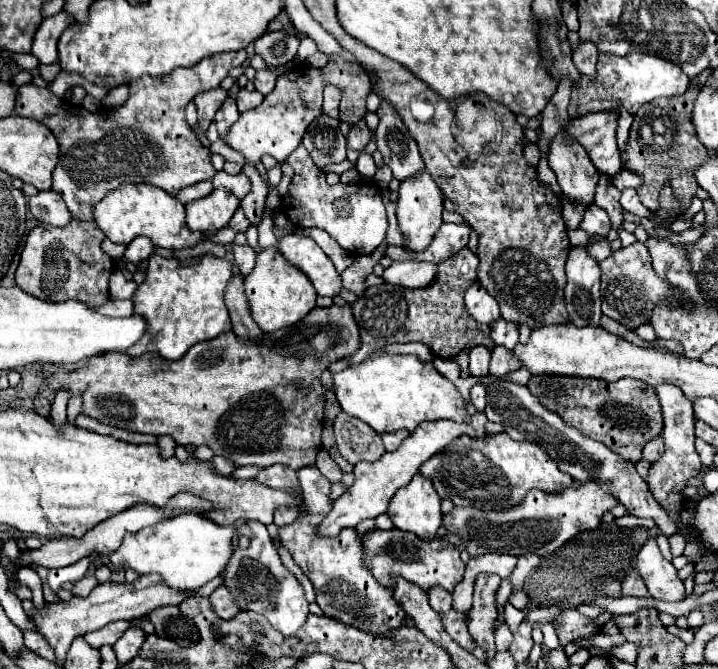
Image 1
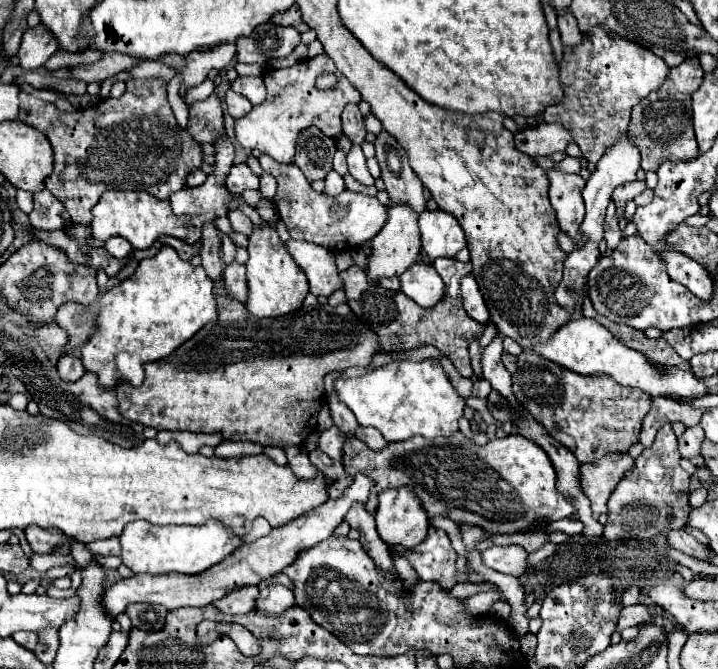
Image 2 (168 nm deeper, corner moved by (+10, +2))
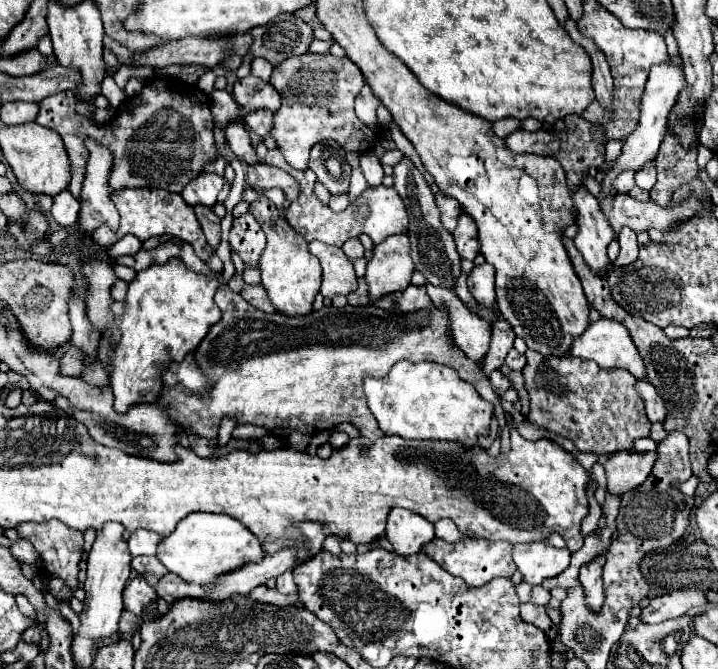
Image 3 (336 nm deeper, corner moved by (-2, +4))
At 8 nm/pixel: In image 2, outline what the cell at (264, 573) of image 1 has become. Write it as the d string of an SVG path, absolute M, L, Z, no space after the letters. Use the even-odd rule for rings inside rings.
M270 583L264 591L260 591L256 605L258 605L258 611L280 615L294 605L294 595L288 587L280 583Z

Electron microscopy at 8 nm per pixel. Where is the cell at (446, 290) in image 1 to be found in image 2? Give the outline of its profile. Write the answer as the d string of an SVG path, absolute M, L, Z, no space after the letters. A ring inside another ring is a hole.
M438 259L434 267L446 285L446 301L442 301L442 305L436 305L436 309L422 309L420 305L414 305L414 301L406 297L402 291L398 293L388 291L380 285L370 285L358 301L348 301L348 305L358 317L362 319L366 319L366 315L370 317L368 323L378 333L384 349L408 351L422 345L434 345L436 349L442 351L442 355L446 355L452 361L452 365L462 377L472 377L468 343L470 339L480 337L484 331L484 325L468 317L460 297L460 279L472 271L472 263L460 263L456 259Z

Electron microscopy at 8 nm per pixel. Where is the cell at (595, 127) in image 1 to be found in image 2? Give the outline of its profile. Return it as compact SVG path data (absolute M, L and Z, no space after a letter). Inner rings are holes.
M540 123L538 127L526 127L520 129L514 135L514 147L530 157L538 155L552 155L552 153L562 153L566 145L572 141L570 133L562 129L562 125L550 125L550 123Z

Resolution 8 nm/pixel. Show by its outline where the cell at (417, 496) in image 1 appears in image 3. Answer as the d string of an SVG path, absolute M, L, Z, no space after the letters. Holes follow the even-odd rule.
M394 509L388 515L386 539L394 545L398 555L412 555L424 549L434 539L434 525L422 515L414 515L406 509Z

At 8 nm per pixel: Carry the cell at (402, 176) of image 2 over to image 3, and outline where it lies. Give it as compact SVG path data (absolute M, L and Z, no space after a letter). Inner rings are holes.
M406 155L394 167L394 189L402 197L402 201L406 205L406 213L410 217L408 235L412 241L412 259L416 263L416 269L432 285L454 287L456 279L460 275L460 255L456 253L452 235L448 231L444 231L440 225L440 211L436 207L436 199L434 199L434 193L430 191L430 185L426 183L426 179L418 171L418 167L412 163L412 159Z

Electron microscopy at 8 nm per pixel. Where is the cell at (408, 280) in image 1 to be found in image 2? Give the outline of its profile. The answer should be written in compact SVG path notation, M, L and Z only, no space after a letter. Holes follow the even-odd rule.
M424 263L412 265L406 273L400 275L402 293L414 299L420 307L432 309L438 301L444 299L444 283L438 277L434 267L426 267Z

